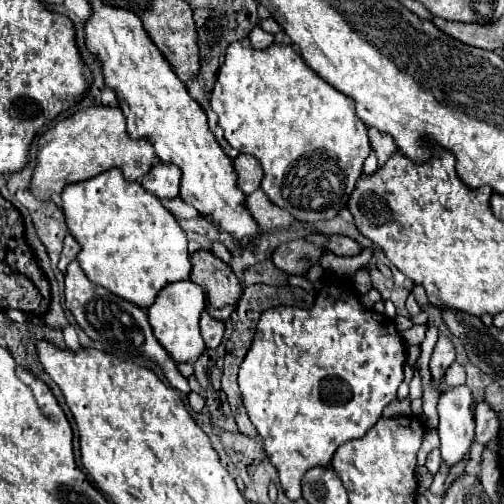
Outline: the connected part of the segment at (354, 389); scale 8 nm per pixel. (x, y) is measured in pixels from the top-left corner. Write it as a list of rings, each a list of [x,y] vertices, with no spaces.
[[[327,277],[327,287],[321,289],[315,297],[315,305],[311,309],[297,309],[297,307],[273,307],[273,309],[267,309],[263,315],[261,315],[261,321],[257,325],[257,329],[261,331],[261,335],[255,337],[241,369],[239,369],[239,389],[243,393],[243,403],[245,403],[245,409],[249,413],[249,419],[251,423],[255,425],[257,433],[261,435],[263,439],[263,449],[267,453],[267,457],[271,459],[271,463],[277,467],[279,471],[279,483],[285,491],[285,495],[291,499],[291,501],[297,501],[301,497],[301,479],[303,475],[311,469],[311,467],[317,467],[317,465],[329,465],[331,459],[333,459],[333,453],[337,451],[339,445],[351,441],[351,439],[359,439],[363,437],[379,419],[381,419],[381,413],[383,409],[397,397],[397,387],[399,383],[403,381],[403,367],[405,367],[405,343],[403,339],[399,337],[397,329],[393,327],[395,321],[391,321],[387,315],[371,315],[363,309],[363,305],[359,303],[357,299],[357,293],[353,289],[353,281],[351,277],[343,277],[343,281],[339,281],[339,277]]]

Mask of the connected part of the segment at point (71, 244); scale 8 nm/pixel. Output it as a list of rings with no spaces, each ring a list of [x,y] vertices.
[[[67,235],[63,241],[63,251],[61,251],[61,259],[59,259],[59,269],[63,273],[65,273],[67,265],[77,257],[77,253],[79,253],[79,243],[71,235]]]

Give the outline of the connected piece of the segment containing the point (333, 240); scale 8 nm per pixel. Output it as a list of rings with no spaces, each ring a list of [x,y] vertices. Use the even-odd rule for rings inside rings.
[[[329,235],[327,249],[333,251],[335,255],[349,255],[349,257],[361,253],[361,247],[357,245],[357,241],[353,241],[349,237],[341,237],[341,235]]]

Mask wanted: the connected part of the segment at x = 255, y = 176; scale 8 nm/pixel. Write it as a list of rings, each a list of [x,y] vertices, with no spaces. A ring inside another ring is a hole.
[[[239,153],[235,159],[235,171],[237,171],[237,187],[245,193],[251,195],[255,189],[259,189],[259,183],[263,178],[261,163],[245,153]]]

